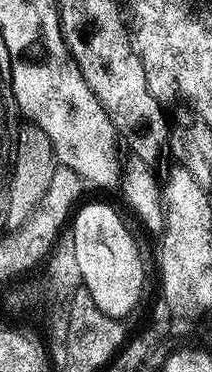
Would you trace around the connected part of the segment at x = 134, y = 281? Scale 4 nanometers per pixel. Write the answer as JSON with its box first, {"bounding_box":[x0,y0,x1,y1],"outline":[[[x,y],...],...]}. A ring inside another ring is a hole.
{"bounding_box":[72,203,146,320],"outline":[[[85,203],[72,215],[72,234],[82,286],[92,293],[92,301],[96,301],[108,317],[125,320],[126,314],[141,301],[142,282],[146,279],[142,259],[138,256],[138,243],[116,208],[106,203]]]}

